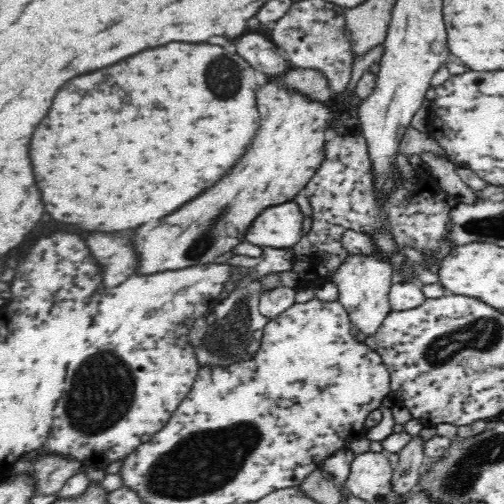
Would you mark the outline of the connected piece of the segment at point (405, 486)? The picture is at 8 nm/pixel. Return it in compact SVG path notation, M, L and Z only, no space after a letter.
M418 436L411 437L410 442L400 450L398 462L394 463L393 489L398 495L411 494L427 459L424 455L426 441Z

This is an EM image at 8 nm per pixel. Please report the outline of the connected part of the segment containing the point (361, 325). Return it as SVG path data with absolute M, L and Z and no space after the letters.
M381 227L378 231L370 235L374 241L374 252L372 254L354 254L348 252L346 260L332 270L328 276L328 282L333 283L339 292L339 303L348 310L349 318L354 322L354 326L370 336L374 334L386 315L391 311L389 303L389 292L392 284L392 274L396 269L393 266L393 256L397 255L402 247L395 241L390 229Z

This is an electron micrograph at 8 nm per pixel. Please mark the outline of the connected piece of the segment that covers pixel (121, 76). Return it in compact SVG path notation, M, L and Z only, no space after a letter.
M180 42L144 50L110 68L102 68L102 70L68 80L68 84L64 84L64 88L60 88L60 92L56 94L48 116L40 122L40 128L36 128L32 136L32 146L30 146L30 158L34 164L36 184L42 190L46 212L54 220L60 220L64 224L74 224L90 232L92 230L118 232L118 230L138 228L150 220L160 220L176 212L180 206L184 206L186 202L202 194L206 188L210 188L214 182L218 182L246 152L246 148L254 140L256 130L260 126L260 114L256 108L256 94L259 88L254 67L238 54L230 54L222 46L214 46L214 44L180 44Z

